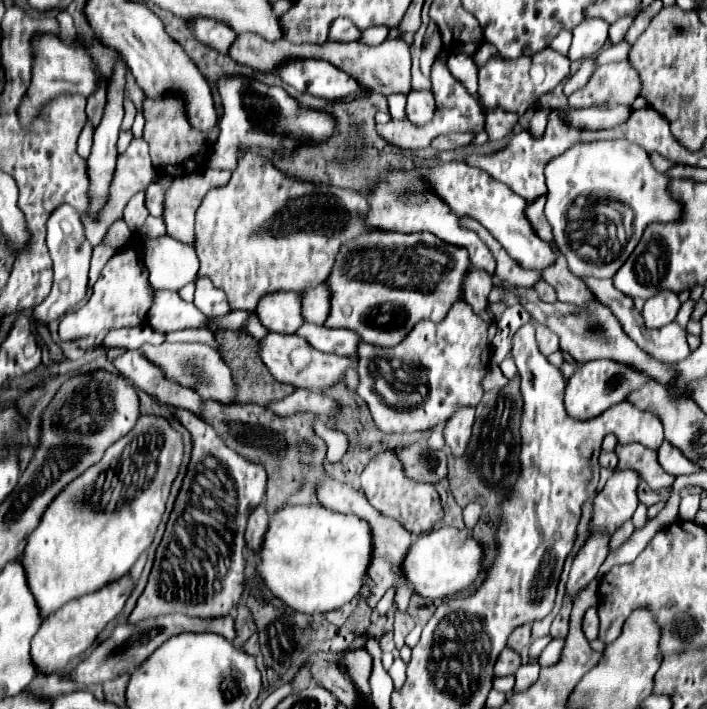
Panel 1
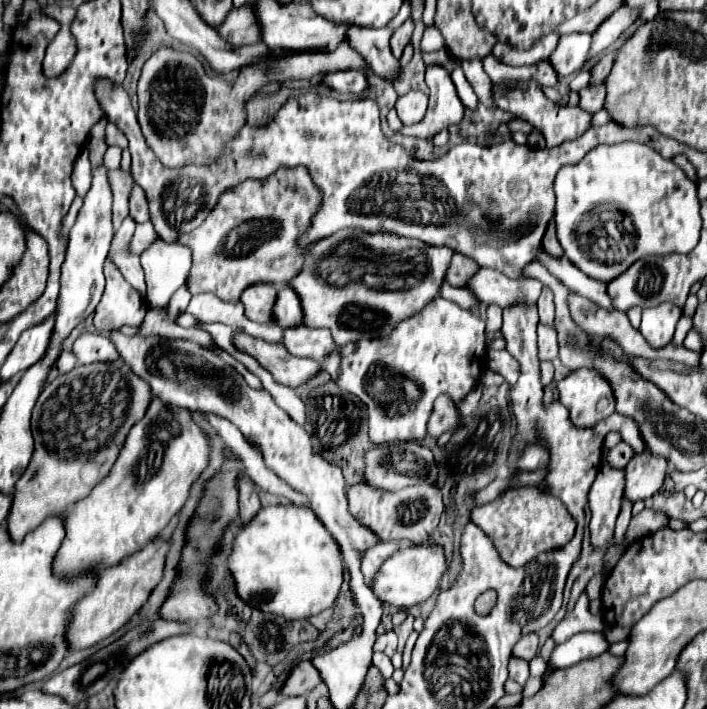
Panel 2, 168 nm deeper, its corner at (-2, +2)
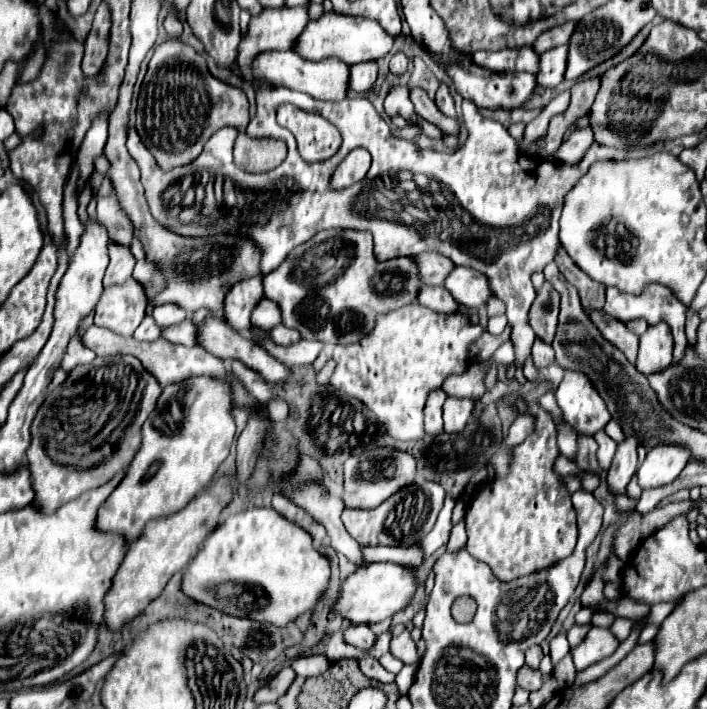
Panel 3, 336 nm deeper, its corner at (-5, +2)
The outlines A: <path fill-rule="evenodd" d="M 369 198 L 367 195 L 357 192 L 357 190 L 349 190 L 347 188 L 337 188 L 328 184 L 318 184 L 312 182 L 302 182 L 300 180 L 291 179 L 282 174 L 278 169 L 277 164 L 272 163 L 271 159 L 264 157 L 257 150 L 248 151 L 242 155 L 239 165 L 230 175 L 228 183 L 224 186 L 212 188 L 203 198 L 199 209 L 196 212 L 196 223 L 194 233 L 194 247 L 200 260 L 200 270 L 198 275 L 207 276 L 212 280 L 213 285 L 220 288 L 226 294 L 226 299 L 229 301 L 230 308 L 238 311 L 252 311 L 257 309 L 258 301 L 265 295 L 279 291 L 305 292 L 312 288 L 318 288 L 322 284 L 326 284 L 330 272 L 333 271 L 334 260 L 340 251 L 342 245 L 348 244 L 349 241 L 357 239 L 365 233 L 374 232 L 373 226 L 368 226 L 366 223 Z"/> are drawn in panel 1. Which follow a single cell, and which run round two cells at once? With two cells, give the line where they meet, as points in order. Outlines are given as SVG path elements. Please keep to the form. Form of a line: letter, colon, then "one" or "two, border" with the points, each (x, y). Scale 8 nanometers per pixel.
A: one

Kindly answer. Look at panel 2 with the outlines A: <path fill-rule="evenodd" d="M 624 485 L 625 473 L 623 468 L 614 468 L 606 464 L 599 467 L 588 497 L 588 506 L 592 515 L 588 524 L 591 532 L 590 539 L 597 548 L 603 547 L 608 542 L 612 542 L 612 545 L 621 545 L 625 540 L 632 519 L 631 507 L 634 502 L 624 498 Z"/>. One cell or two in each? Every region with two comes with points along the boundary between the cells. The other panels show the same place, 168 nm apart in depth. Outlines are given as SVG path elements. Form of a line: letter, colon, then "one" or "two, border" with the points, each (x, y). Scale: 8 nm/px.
A: two, border (624, 498), (620, 503), (611, 541)

